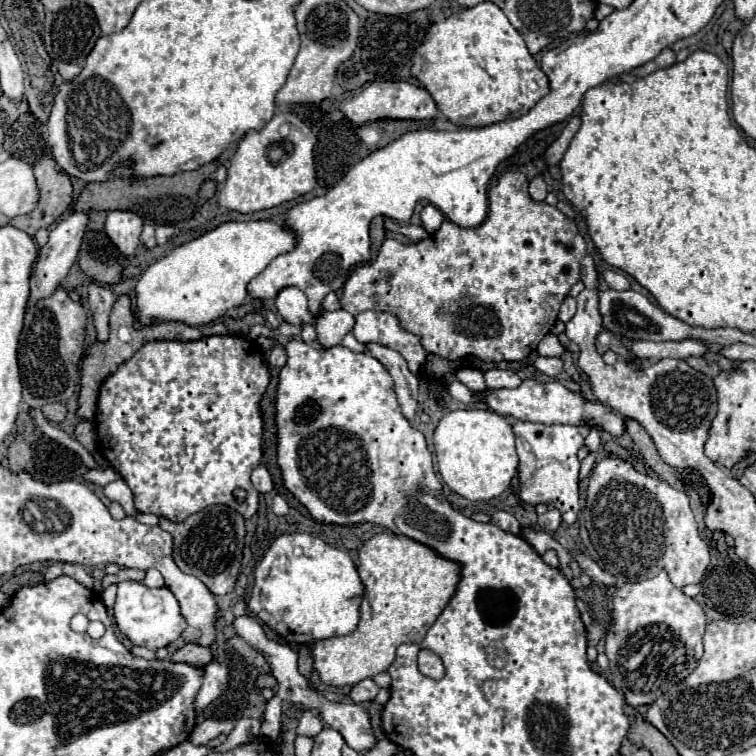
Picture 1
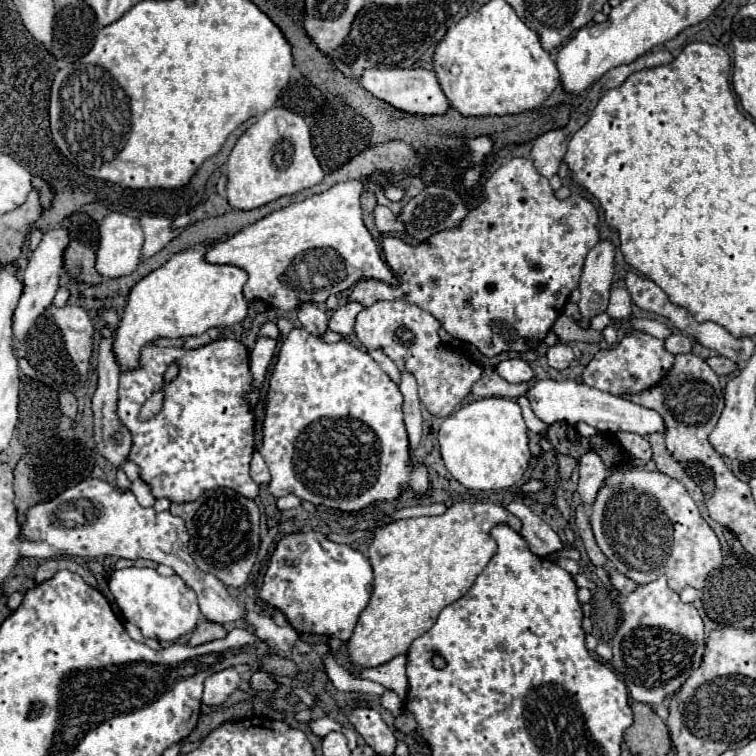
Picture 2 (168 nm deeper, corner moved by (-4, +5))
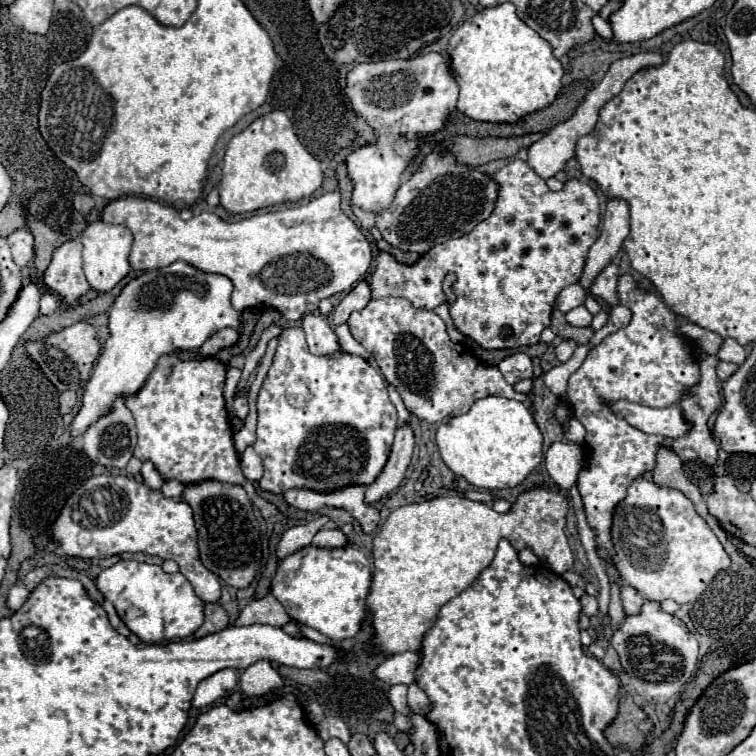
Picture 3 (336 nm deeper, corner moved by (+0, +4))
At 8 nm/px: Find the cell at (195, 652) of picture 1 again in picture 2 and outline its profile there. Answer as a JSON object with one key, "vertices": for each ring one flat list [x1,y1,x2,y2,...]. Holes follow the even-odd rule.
{"vertices":[[204,619,204,621,192,631,192,637,190,637,188,645,202,645,202,643,208,643,208,641,214,641,214,639,220,639,220,637,226,637,224,625]]}

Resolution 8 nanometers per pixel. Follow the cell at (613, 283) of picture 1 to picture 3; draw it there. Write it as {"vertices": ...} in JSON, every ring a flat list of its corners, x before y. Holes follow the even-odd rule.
{"vertices":[[726,338,724,344,718,350,718,358,724,360,724,362,734,362,734,364,740,366,744,362,744,358,746,358,746,350,734,338]]}

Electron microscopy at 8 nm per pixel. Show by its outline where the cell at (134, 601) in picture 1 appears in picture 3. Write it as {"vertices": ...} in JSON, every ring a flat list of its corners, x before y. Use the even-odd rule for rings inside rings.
{"vertices":[[122,560,98,574,98,590,114,604,122,622,142,642,156,644,172,638,186,638,204,622,204,602,194,594,192,584,180,574,166,574,160,566]]}

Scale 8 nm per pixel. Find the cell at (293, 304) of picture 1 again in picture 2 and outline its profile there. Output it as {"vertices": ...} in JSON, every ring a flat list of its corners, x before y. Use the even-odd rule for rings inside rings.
{"vertices":[[302,303,298,309,298,319,302,327,314,337,322,337,328,331,328,315,314,303]]}

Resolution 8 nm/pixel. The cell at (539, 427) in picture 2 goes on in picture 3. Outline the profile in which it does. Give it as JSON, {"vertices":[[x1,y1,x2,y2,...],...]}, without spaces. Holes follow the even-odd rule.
{"vertices":[[404,298,370,300,370,304,348,318,352,336,372,354,382,374,400,392,406,408,430,424,448,416,458,416,488,394,526,402,500,374,496,366,480,364,464,351,464,346,450,342,440,316,430,310,416,310]]}

